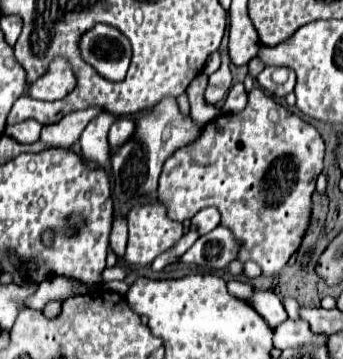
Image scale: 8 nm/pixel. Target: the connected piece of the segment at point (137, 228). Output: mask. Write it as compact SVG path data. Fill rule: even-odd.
M139 205L133 207L127 215L129 221L129 243L125 249L125 261L131 267L147 267L151 261L175 247L183 237L183 225L179 221L171 221L165 213L165 207L155 205Z

